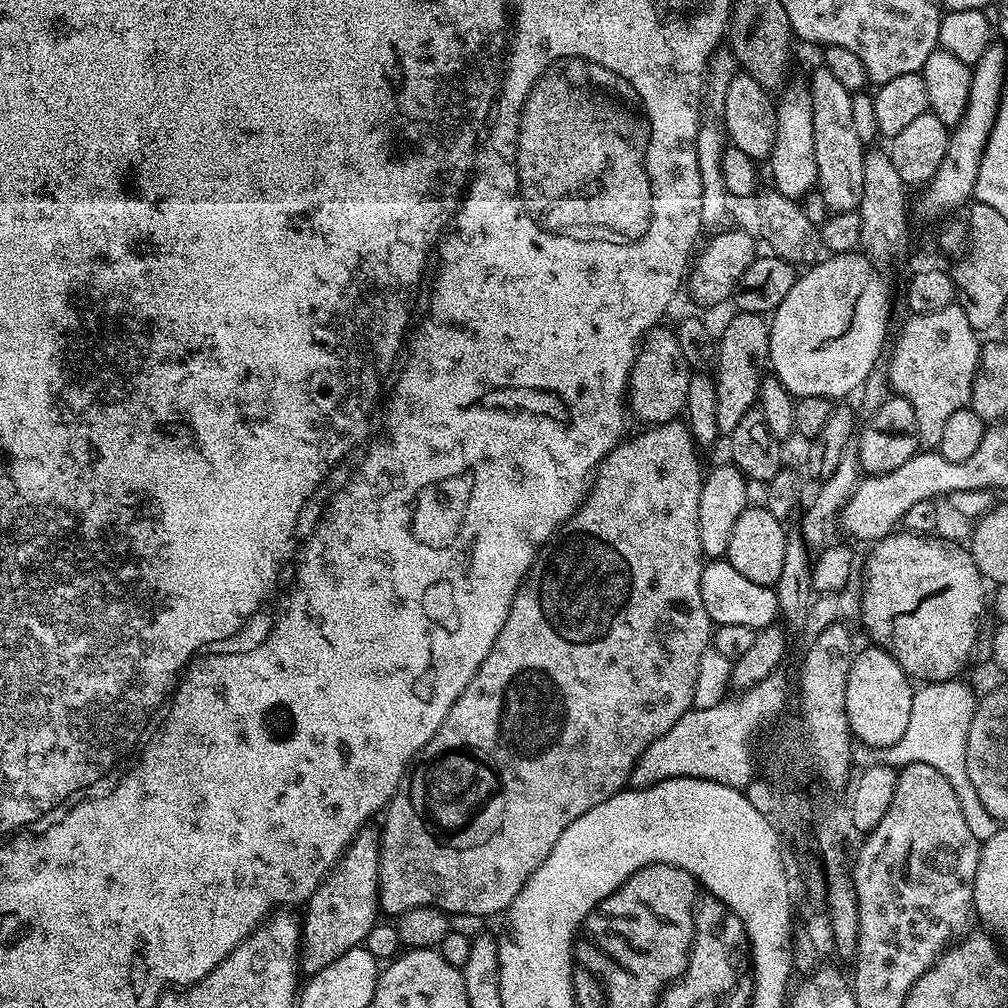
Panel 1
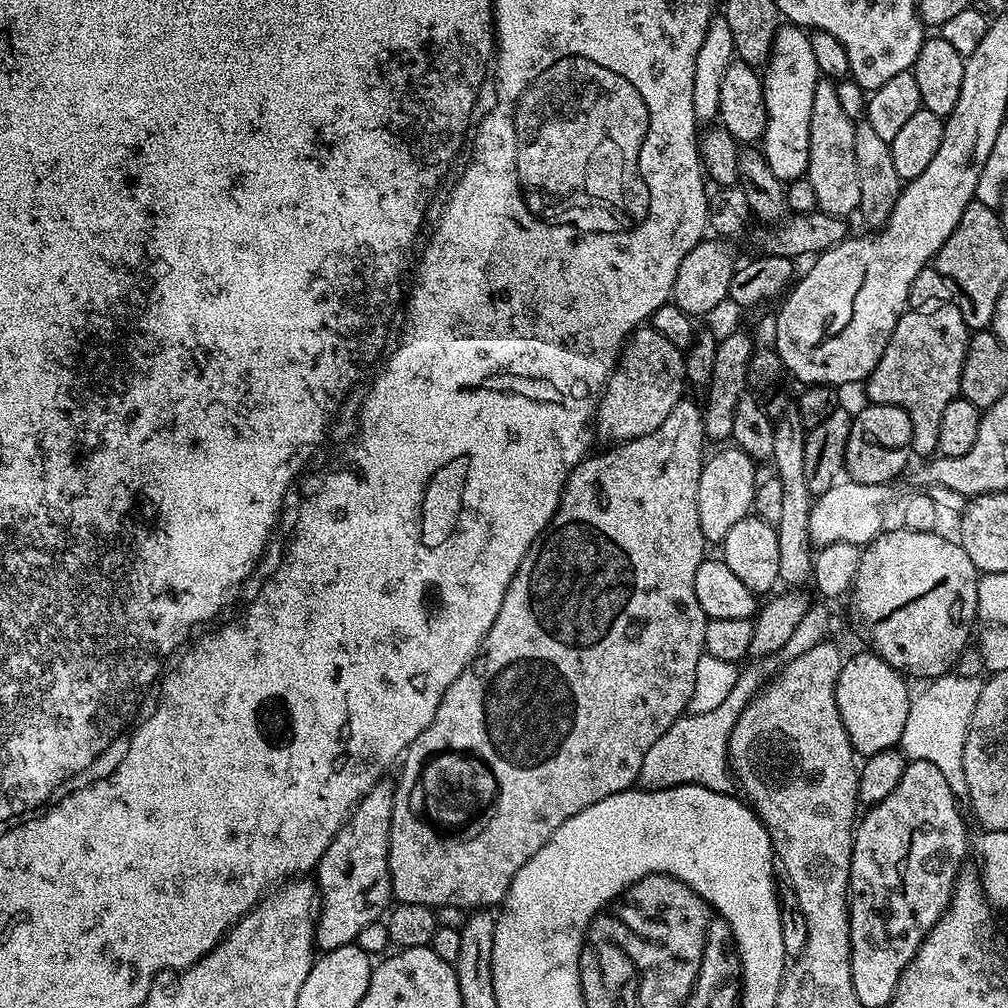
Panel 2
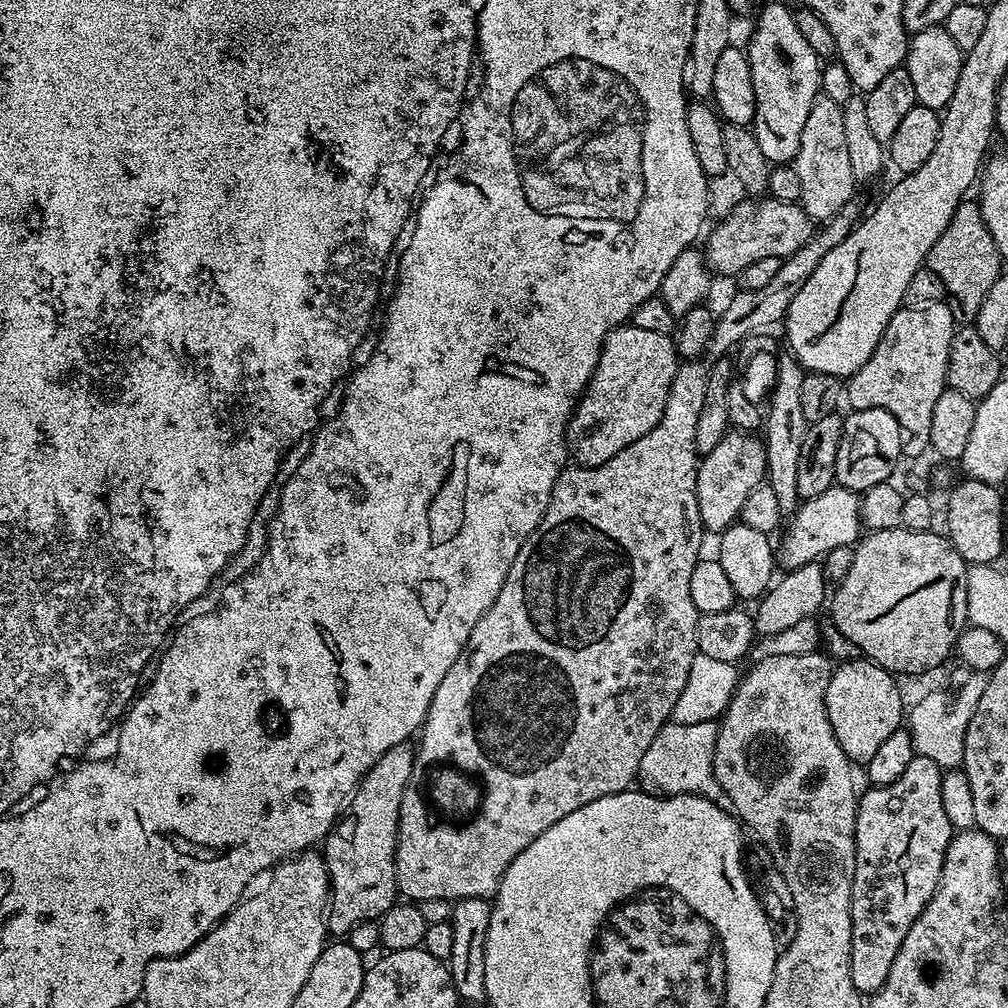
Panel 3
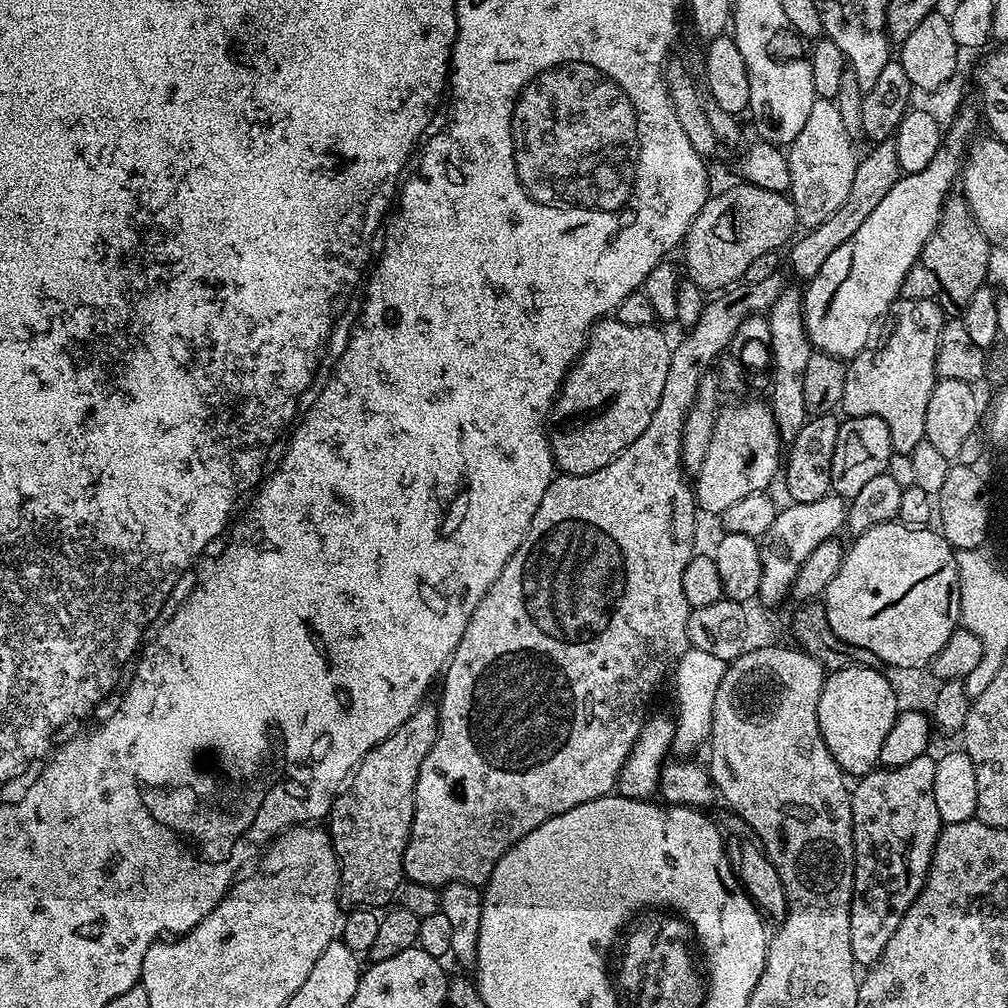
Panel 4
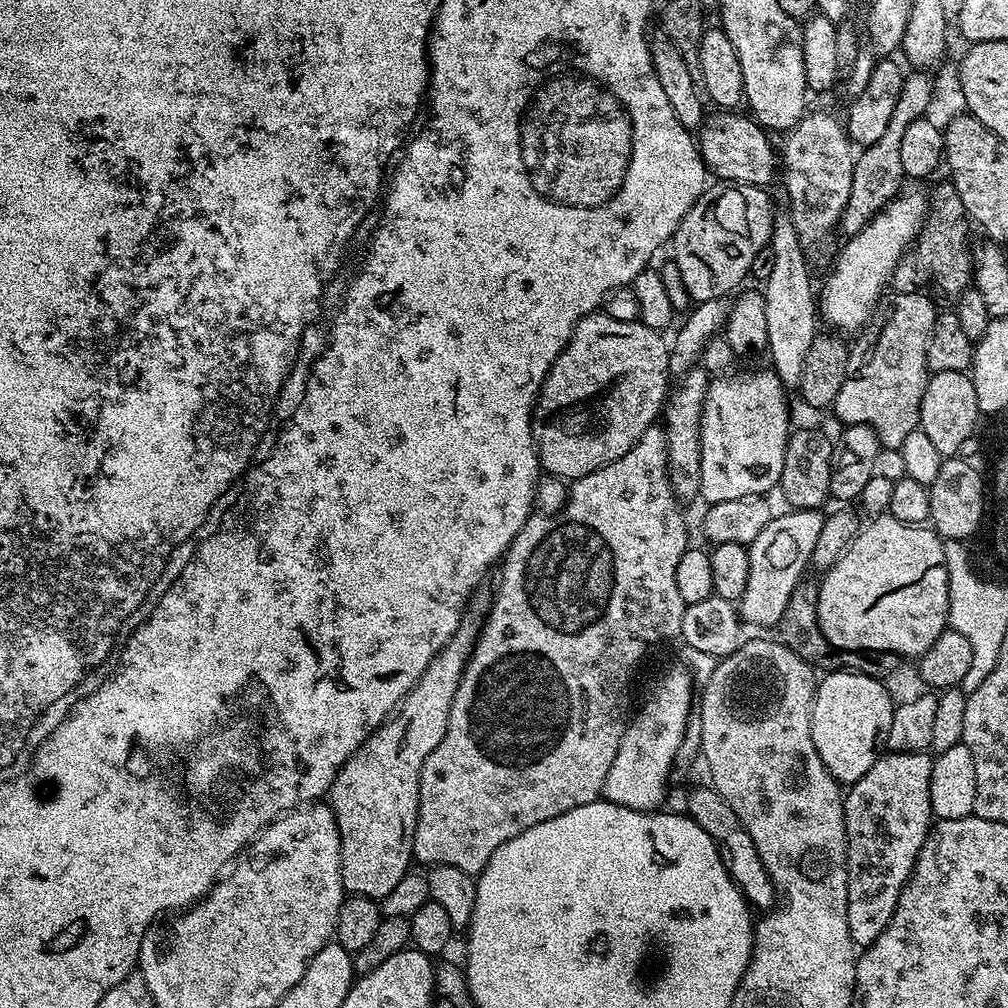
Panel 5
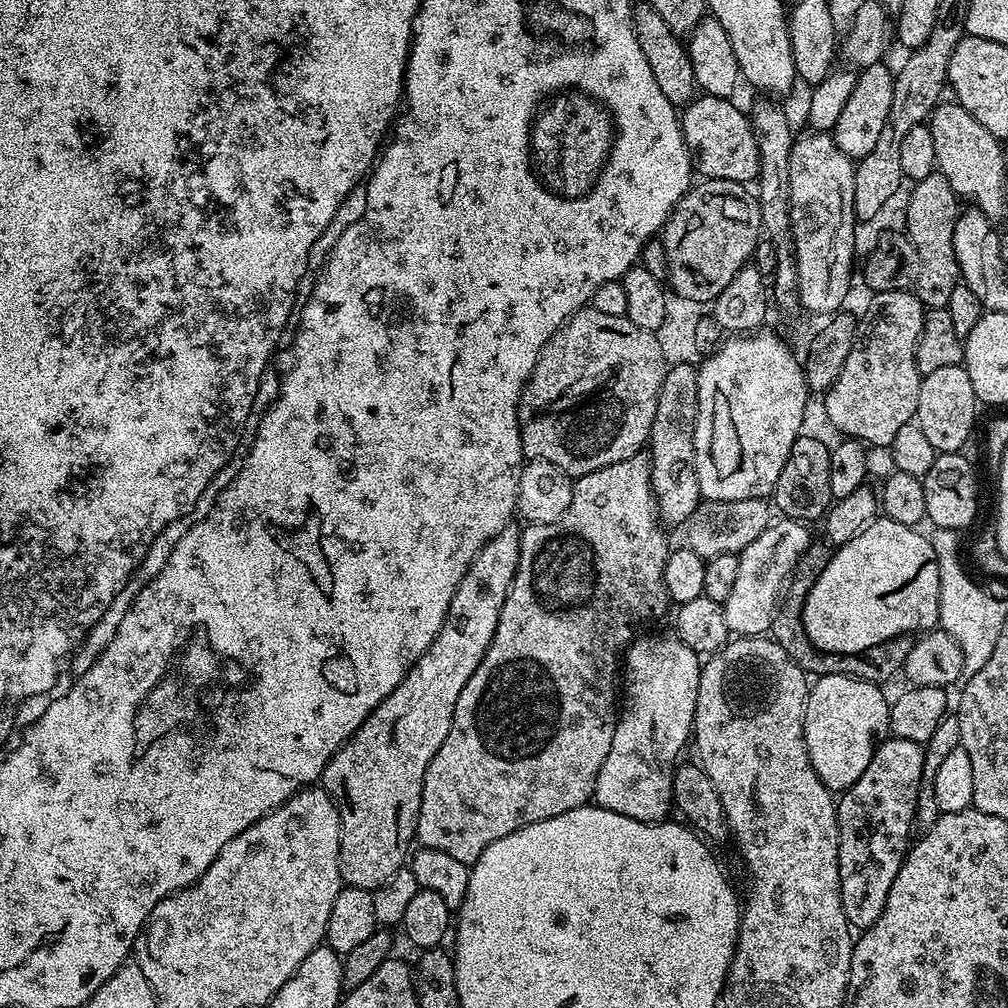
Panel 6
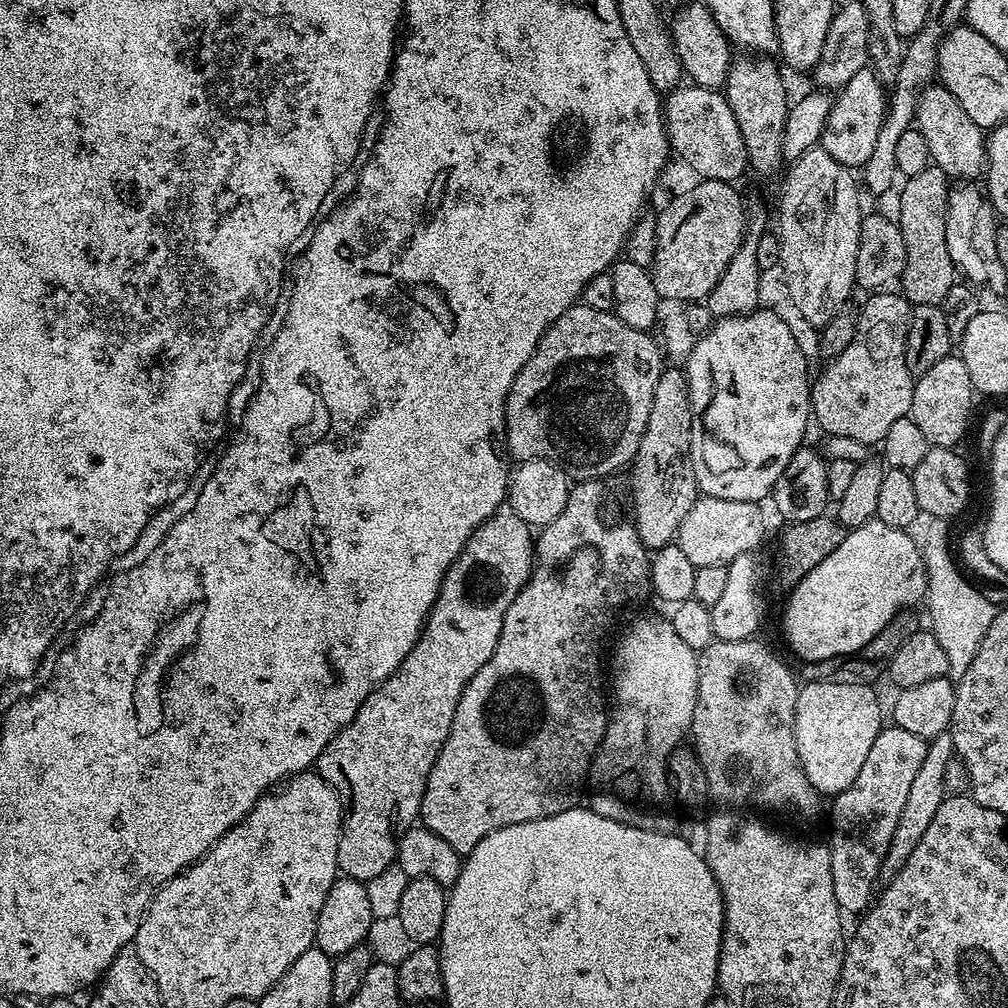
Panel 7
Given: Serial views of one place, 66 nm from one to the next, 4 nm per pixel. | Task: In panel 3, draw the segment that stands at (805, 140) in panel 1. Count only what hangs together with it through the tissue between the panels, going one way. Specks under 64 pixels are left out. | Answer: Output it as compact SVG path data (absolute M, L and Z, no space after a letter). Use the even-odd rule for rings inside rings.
M768 4L762 8L756 29L746 43L756 103L750 128L769 165L791 165L802 142L802 129L806 127L810 106L814 106L817 96L821 95L822 60L810 50L806 38L798 31L793 9L784 4Z

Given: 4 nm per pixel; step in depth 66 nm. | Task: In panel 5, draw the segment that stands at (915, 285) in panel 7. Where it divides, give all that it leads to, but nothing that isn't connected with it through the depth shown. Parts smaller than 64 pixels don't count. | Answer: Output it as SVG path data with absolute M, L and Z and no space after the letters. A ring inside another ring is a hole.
M951 182L937 186L928 196L928 213L924 216L924 224L914 245L915 255L920 257L927 279L936 287L935 295L948 302L954 302L969 287L973 279L972 248L968 242L970 221L966 214L966 206L962 206L962 198L958 198L958 190L954 190Z

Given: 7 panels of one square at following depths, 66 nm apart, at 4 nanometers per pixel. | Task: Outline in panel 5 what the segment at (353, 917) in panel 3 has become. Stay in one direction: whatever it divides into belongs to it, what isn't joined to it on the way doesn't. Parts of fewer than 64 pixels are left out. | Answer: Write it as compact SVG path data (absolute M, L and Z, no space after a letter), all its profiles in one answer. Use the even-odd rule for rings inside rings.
M473 592L466 615L460 619L458 630L448 645L432 659L430 666L426 666L422 678L418 678L416 685L400 701L400 707L379 728L368 733L359 750L338 770L332 783L330 807L340 835L345 893L379 902L410 870L420 809L422 766L446 734L458 682L491 606L489 593Z

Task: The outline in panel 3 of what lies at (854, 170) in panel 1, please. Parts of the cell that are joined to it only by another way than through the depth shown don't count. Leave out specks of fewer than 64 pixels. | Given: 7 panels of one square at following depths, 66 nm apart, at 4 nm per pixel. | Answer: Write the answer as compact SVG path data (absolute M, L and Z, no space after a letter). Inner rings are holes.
M821 94L817 96L814 106L810 106L794 167L800 187L798 203L813 222L829 220L838 214L838 210L842 210L842 206L853 203L852 191L858 188L858 182L854 178L846 148L842 106L834 102L834 98Z

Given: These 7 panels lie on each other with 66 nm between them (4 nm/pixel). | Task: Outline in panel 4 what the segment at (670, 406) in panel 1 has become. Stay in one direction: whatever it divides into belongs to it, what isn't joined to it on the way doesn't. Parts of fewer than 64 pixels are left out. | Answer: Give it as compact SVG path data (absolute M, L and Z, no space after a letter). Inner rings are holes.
M605 318L588 333L584 351L568 372L550 413L548 445L561 473L581 476L602 470L650 426L673 349L658 329L651 324L626 326L621 320Z

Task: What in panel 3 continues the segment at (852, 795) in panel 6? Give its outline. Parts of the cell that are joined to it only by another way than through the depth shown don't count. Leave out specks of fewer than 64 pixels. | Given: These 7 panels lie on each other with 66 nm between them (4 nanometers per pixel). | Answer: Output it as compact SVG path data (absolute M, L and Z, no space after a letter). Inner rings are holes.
M916 755L910 762L910 766L906 766L906 770L902 770L901 776L894 778L894 782L869 787L867 789L869 792L865 796L863 793L859 797L856 806L856 865L854 866L854 882L852 883L852 961L850 962L850 974L854 978L854 986L861 994L877 992L884 985L886 974L890 974L890 966L894 962L910 926L914 926L918 914L922 914L926 902L930 902L934 890L940 885L940 875L946 858L946 850L950 846L954 835L952 824L949 818L946 818L945 807L942 806L944 775L945 773L937 764L930 762L930 758Z

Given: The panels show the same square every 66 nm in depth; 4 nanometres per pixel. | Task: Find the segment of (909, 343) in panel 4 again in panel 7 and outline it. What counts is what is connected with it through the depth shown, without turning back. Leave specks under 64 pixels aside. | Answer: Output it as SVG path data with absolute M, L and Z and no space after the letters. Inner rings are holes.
M892 290L869 295L864 309L859 309L859 324L850 346L831 357L824 373L811 385L810 412L824 434L879 445L890 426L912 411L914 377L904 357L912 305L899 291L888 291Z

